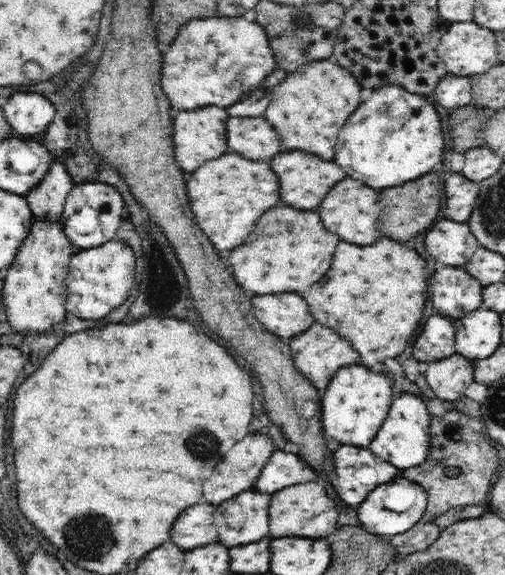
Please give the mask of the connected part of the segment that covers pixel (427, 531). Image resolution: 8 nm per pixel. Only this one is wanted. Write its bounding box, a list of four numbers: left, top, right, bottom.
[390,519,440,558]

